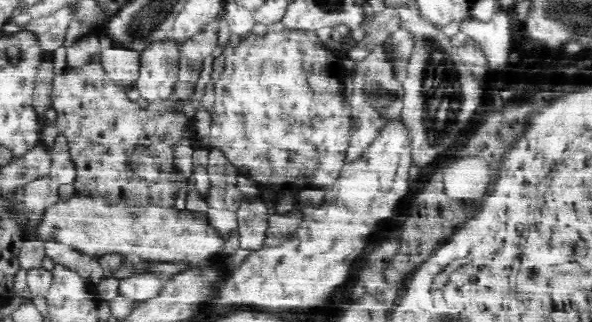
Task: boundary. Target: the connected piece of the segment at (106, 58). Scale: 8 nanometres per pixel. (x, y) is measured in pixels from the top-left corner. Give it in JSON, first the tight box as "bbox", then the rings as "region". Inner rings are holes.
{"bbox":[97,45,140,89],"region":[[[110,45],[100,48],[97,58],[104,68],[106,76],[116,83],[129,89],[134,87],[139,75],[140,55],[124,45]]]}

